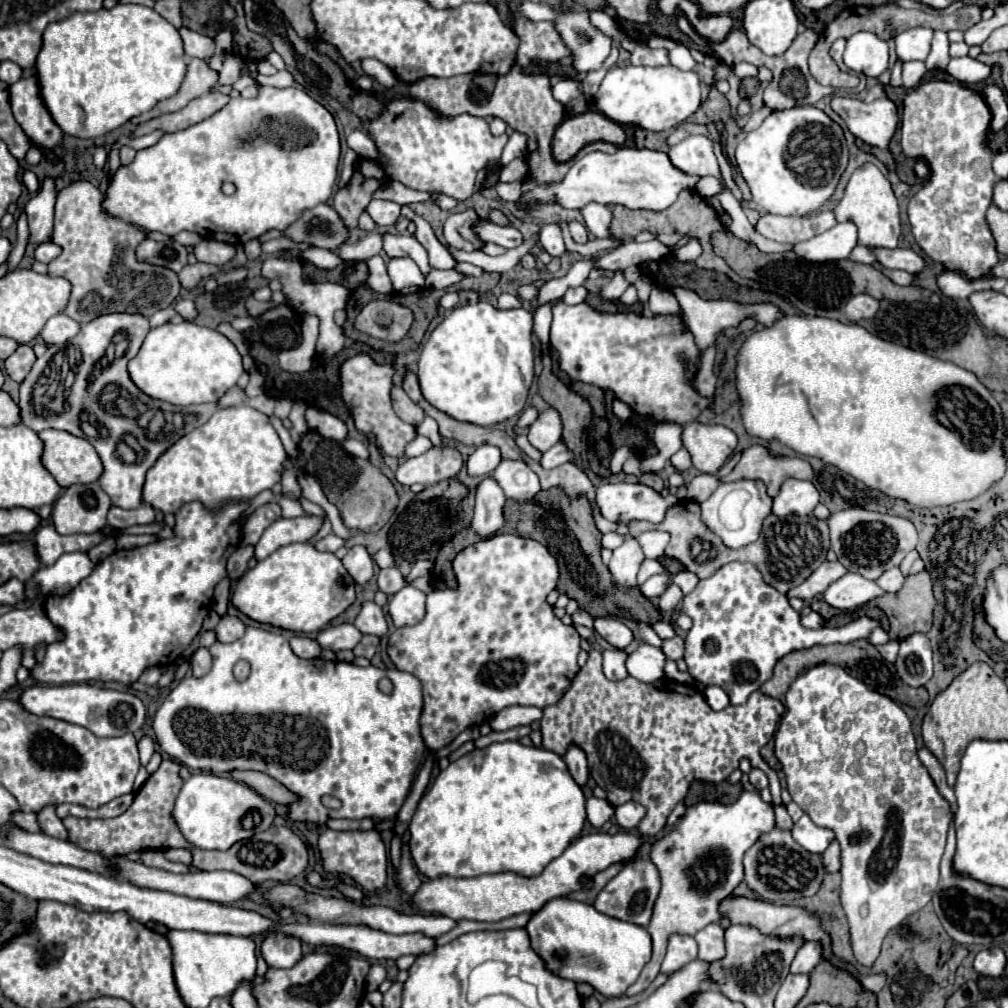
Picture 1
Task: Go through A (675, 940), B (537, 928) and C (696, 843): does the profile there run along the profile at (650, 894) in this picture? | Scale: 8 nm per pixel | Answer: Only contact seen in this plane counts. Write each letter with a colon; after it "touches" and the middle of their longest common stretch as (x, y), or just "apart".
A: apart
B: touches (617, 918)
C: touches (659, 888)

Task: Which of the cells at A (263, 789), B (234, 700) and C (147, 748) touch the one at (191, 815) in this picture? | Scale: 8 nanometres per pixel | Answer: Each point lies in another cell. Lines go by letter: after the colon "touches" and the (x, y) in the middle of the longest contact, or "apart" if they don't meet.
A: touches (253, 790)
B: touches (207, 771)
C: apart

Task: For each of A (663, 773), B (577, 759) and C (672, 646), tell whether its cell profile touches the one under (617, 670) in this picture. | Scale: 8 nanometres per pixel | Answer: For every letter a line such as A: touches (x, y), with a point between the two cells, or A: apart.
A: touches (605, 675)
B: apart
C: apart

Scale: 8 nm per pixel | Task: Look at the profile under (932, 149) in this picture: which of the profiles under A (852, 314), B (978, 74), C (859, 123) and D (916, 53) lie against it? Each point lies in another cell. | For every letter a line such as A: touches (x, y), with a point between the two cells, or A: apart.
A: apart
B: touches (962, 84)
C: touches (899, 119)
D: apart

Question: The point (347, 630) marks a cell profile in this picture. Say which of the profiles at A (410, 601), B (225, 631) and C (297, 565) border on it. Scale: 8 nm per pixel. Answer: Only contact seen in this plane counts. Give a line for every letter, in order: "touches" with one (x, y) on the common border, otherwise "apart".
A: apart
B: apart
C: touches (323, 628)

